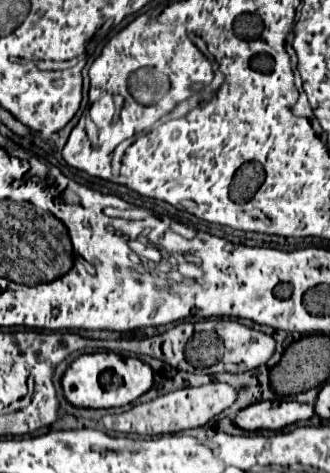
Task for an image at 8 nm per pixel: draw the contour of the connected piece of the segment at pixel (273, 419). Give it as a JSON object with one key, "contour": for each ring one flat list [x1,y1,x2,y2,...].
{"contour":[[260,401,246,409,242,409,234,423,240,429,256,431,256,429,282,429,296,421,310,419,314,415,314,405,298,403,298,401]]}

